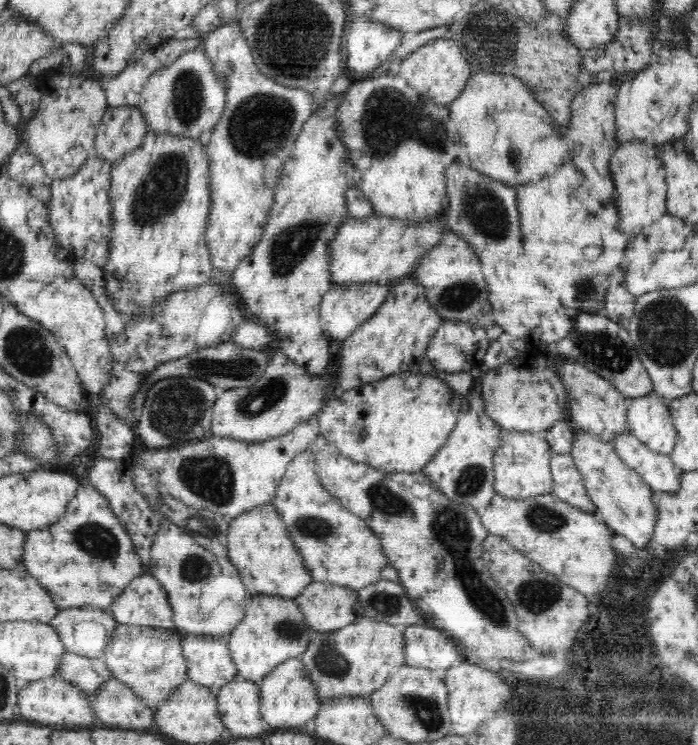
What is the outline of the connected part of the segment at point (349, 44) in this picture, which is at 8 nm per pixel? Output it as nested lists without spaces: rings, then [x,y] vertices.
[[[354,16],[350,28],[343,34],[345,68],[360,78],[370,78],[377,74],[376,68],[386,62],[401,40],[399,32],[374,24],[369,18]]]

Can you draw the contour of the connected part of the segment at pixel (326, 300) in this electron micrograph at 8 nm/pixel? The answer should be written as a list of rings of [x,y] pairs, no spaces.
[[[366,283],[352,288],[344,288],[333,284],[323,296],[320,304],[320,323],[328,338],[344,341],[349,338],[362,322],[366,322],[372,314],[376,314],[388,296],[390,285]]]

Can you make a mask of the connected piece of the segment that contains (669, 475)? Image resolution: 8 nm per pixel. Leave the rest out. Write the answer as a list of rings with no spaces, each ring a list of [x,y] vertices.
[[[630,432],[617,434],[612,443],[623,463],[638,473],[653,492],[680,490],[681,471],[669,455],[650,450]]]

